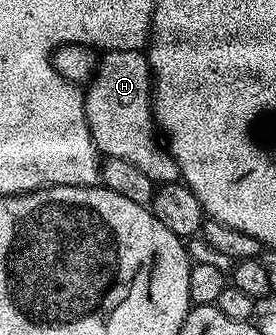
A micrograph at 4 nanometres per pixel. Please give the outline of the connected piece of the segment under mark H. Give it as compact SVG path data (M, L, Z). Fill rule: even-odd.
M110 50L102 53L98 63L98 74L89 83L84 95L89 131L98 151L105 158L128 160L146 176L151 176L154 184L176 183L180 179L181 173L175 160L169 155L168 149L160 141L157 143L153 139L153 130L155 134L153 69L149 66L148 53L141 50Z

